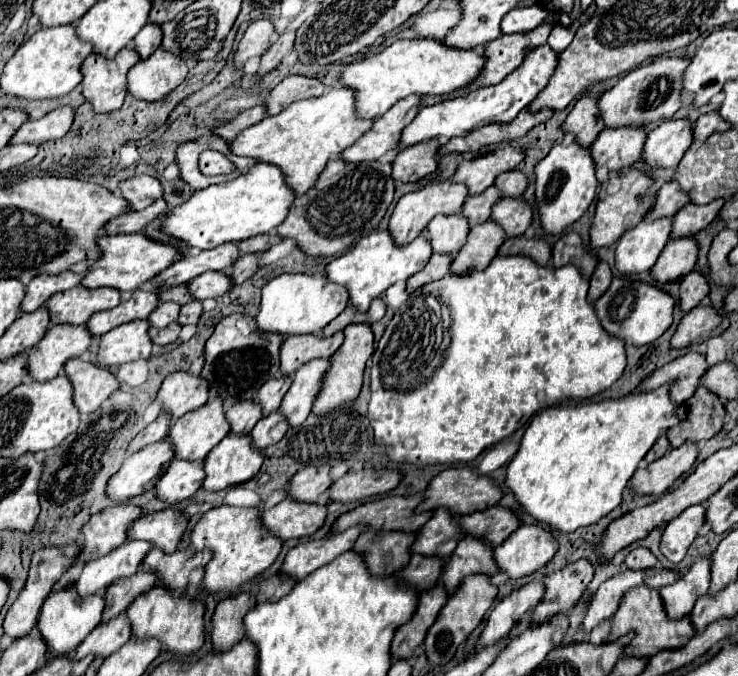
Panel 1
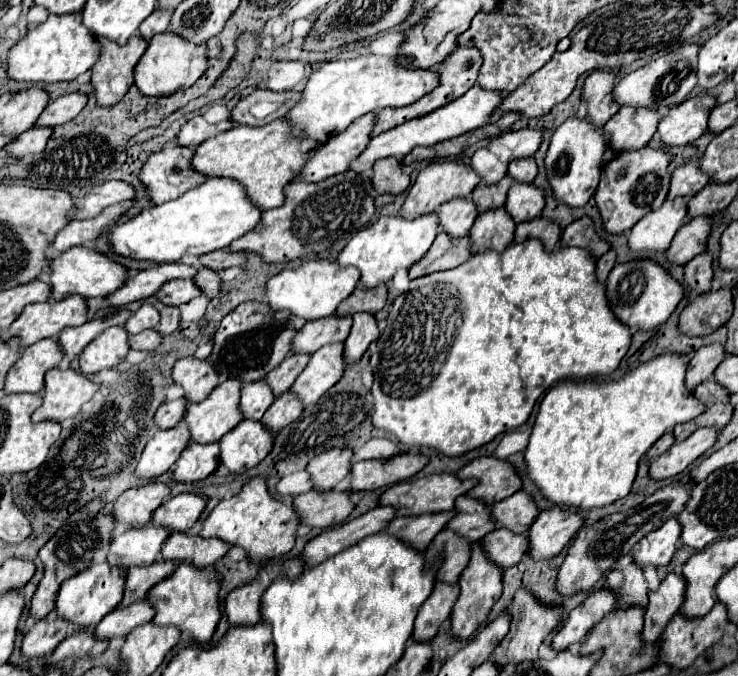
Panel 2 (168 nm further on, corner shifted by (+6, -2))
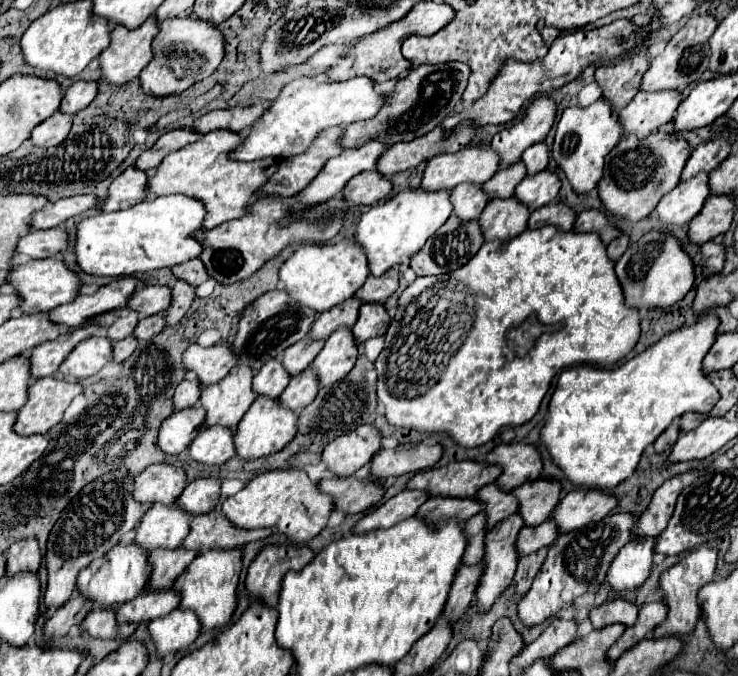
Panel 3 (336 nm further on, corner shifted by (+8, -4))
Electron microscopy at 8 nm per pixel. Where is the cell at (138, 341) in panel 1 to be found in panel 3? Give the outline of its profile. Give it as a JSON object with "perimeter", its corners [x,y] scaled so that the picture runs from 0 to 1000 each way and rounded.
{"perimeter":[[[119,499],[106,507],[98,522],[84,534],[79,549],[89,561],[117,561],[130,555],[144,537],[149,537],[152,507],[144,499]]]}

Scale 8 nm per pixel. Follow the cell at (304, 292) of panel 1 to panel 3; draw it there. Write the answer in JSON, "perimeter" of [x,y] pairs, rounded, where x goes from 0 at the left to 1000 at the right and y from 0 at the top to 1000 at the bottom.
{"perimeter":[[[474,351],[450,362],[409,362],[382,392],[379,416],[385,416],[388,430],[398,445],[436,463],[474,442],[491,425],[499,404],[501,401],[499,401],[499,383],[493,368],[485,365],[480,351]]]}

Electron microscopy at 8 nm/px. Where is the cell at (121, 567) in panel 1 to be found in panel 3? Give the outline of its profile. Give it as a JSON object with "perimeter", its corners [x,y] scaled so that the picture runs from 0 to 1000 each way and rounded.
{"perimeter":[[[209,744],[187,777],[184,803],[201,815],[214,809],[238,812],[257,788],[260,765],[257,756],[249,756],[238,744]]]}

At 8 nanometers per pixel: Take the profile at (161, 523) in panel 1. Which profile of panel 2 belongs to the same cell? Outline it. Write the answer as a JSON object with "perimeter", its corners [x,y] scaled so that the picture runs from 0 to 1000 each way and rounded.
{"perimeter":[[[247,729],[222,741],[206,759],[206,777],[225,780],[233,788],[252,788],[276,756],[279,741],[263,729]]]}

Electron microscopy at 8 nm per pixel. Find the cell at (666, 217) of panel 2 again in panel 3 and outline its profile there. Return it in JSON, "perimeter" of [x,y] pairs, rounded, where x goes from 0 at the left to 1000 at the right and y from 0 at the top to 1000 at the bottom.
{"perimeter":[[[949,253],[932,268],[921,268],[908,286],[900,288],[889,306],[889,318],[902,333],[935,330],[949,315],[959,288],[959,256]]]}

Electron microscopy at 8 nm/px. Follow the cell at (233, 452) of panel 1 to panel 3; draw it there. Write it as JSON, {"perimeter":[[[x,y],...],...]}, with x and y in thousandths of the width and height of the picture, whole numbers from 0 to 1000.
{"perimeter":[[[352,584],[320,632],[320,641],[317,641],[320,670],[336,682],[369,673],[382,661],[388,661],[401,646],[401,638],[404,638],[404,614],[396,605],[385,602],[377,590]]]}

